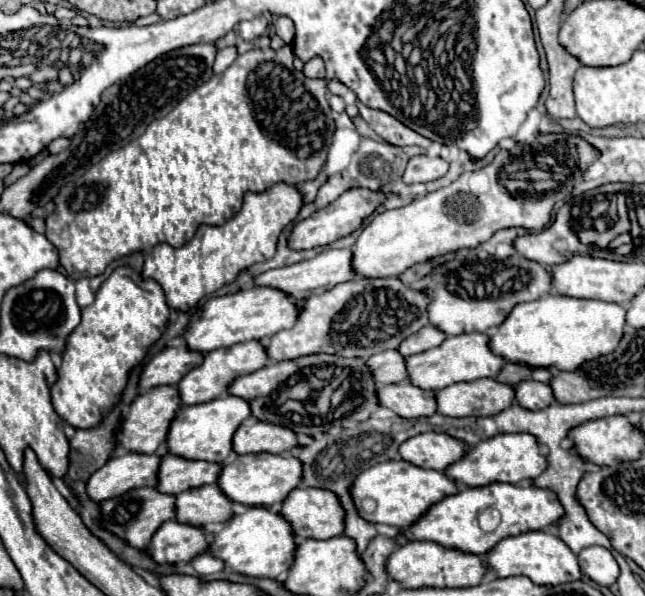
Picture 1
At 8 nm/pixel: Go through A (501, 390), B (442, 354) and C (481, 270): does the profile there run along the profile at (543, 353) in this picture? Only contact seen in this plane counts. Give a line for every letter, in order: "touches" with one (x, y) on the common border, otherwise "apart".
A: apart
B: touches (492, 350)
C: touches (517, 304)

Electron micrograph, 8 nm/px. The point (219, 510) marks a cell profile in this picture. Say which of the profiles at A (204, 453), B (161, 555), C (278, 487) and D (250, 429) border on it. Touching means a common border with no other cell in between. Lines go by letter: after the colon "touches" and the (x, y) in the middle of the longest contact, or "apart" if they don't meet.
A: apart
B: touches (186, 524)
C: touches (222, 493)
D: apart

